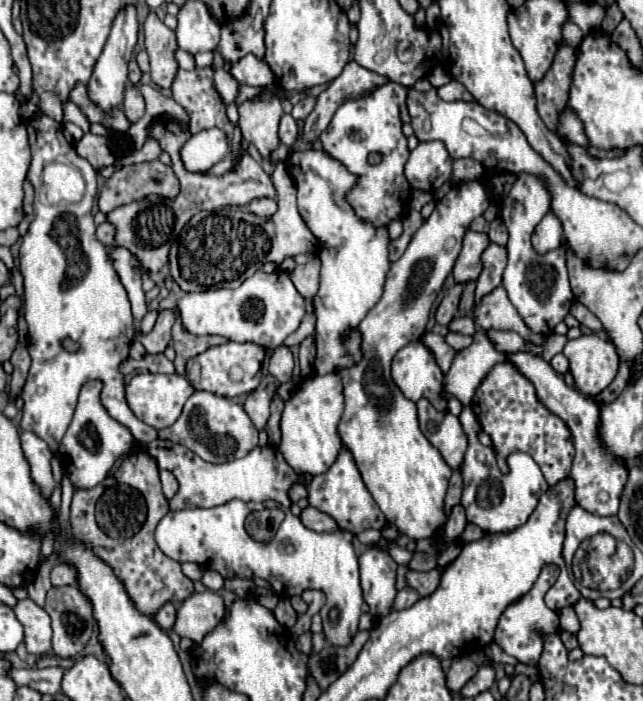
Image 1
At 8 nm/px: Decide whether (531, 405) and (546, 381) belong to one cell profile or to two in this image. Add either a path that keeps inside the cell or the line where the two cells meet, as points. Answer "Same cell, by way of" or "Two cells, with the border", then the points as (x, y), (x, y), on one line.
Two cells, with the border (507, 360), (514, 363), (518, 371), (534, 384), (540, 401), (566, 423), (571, 431), (573, 441)

